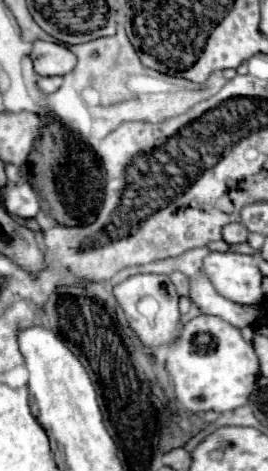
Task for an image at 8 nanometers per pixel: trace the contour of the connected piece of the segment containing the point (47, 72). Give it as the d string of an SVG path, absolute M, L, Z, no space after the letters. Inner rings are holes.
M35 42L29 54L39 76L65 76L75 68L75 54L59 42Z

